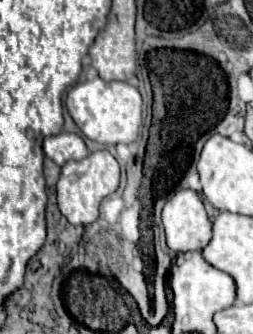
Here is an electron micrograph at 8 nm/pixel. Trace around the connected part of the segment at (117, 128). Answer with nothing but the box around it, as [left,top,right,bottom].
[66,78,142,146]

